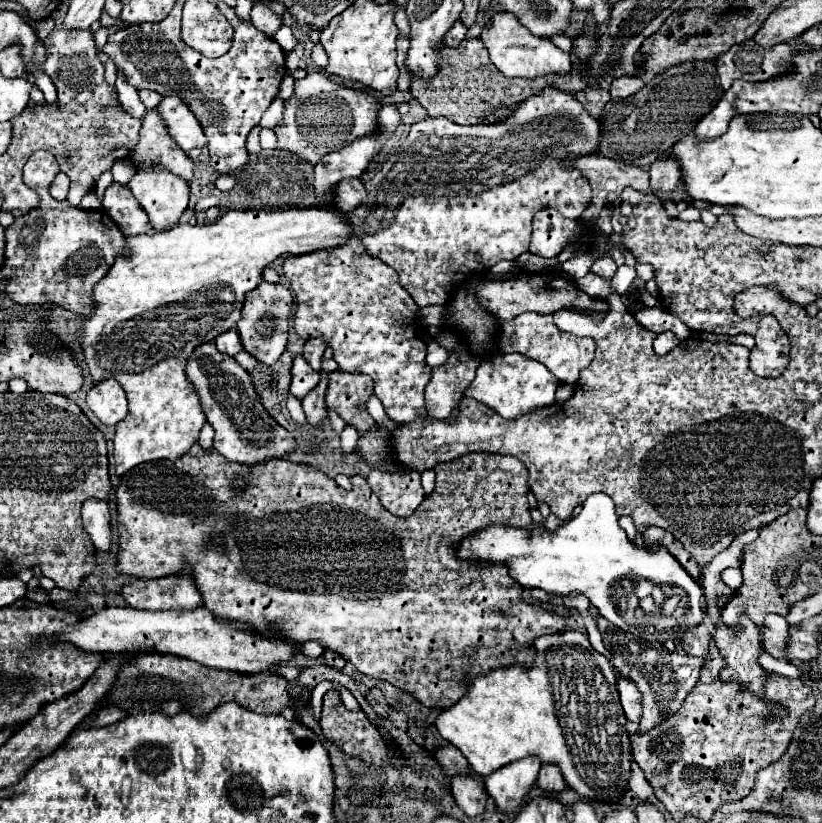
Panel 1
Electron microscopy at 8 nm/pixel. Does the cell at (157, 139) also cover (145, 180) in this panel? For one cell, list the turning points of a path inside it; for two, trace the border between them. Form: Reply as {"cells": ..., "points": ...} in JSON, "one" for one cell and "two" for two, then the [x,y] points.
{"cells":"two","points":[[138,169],[146,170],[153,164],[160,164],[167,167],[172,173],[190,182]]}

